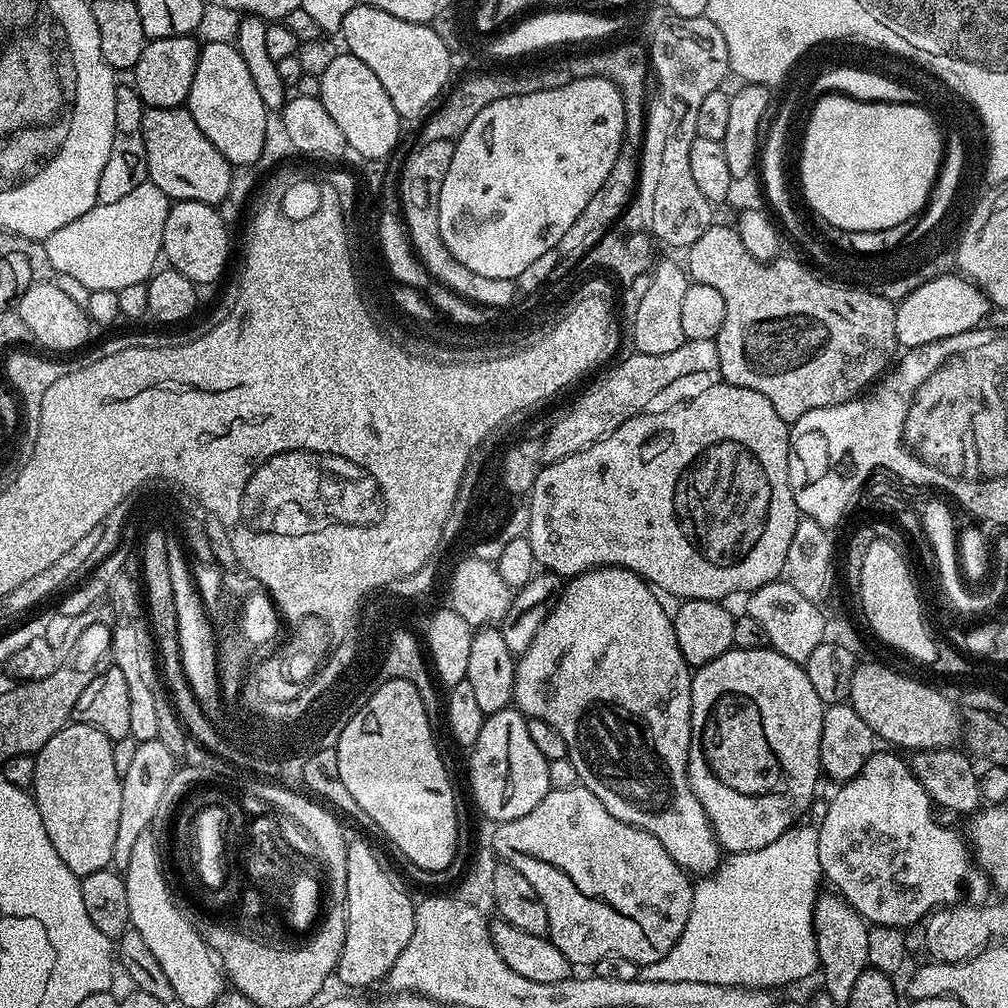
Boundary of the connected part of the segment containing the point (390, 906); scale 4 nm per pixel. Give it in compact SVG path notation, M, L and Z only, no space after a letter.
M359 839L349 843L346 854L348 921L346 942L335 971L338 980L340 976L341 982L352 988L364 988L387 977L398 954L406 950L410 934L414 934L416 913L414 900L392 881L393 873L382 863L375 847L367 839Z

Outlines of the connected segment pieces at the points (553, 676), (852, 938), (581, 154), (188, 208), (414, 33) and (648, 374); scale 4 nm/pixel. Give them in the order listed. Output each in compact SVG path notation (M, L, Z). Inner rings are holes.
M591 568L581 576L571 577L568 584L559 589L550 611L545 615L540 624L538 634L534 642L530 642L528 651L519 657L516 664L516 681L514 682L515 707L524 713L525 717L534 720L545 720L558 734L562 734L562 742L566 742L568 751L567 763L572 764L576 776L581 785L589 788L593 794L618 818L627 824L633 824L635 828L645 828L674 858L681 868L689 874L711 874L722 863L722 849L716 835L712 833L712 823L708 821L706 810L702 810L702 802L694 794L694 790L688 781L688 751L690 750L690 738L692 737L692 678L693 673L688 663L682 658L682 650L678 650L678 638L674 638L674 626L670 612L660 605L661 597L650 587L648 581L643 580L628 568Z
M832 890L826 892L816 897L812 925L816 931L820 968L824 972L823 991L828 992L836 1004L844 1006L852 999L854 982L858 982L861 972L869 967L867 944L870 928L864 917L859 916L843 896Z
M582 76L569 79L569 81L569 84L561 83L551 88L539 88L530 94L498 96L494 102L486 106L486 110L482 110L482 114L478 114L478 118L474 118L474 122L470 122L470 126L466 126L459 140L455 141L454 158L450 158L450 170L446 170L441 198L438 201L438 227L441 231L442 242L448 247L449 254L474 275L481 275L482 278L515 280L532 262L542 257L542 254L557 247L562 234L573 225L578 214L585 210L586 204L607 182L620 149L626 144L624 103L618 86L605 76Z
M197 200L173 203L168 209L164 227L163 259L183 276L190 278L193 284L212 284L223 274L228 264L228 232L229 225L224 223L213 205Z
M357 2L350 14L346 14L342 25L343 36L344 44L348 47L345 49L366 62L370 70L374 70L374 75L378 77L378 82L382 82L386 94L390 94L394 110L398 110L402 118L423 117L426 109L437 103L438 97L449 83L453 53L448 52L442 39L438 38L438 34L428 24L406 22L402 18L394 18L394 14L386 14L386 10L370 6L367 2Z
M685 340L678 350L666 354L642 354L633 351L632 356L620 360L609 372L604 372L576 401L569 412L564 412L542 436L540 459L553 464L570 454L578 454L586 446L609 436L622 422L643 413L671 384L687 376L700 376L703 372L715 373L718 369L718 346L715 340Z

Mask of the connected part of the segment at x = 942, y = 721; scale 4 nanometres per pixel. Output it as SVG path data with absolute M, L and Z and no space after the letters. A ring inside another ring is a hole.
M861 663L856 669L850 682L848 700L852 709L870 726L870 730L877 737L889 740L897 749L908 748L907 750L935 750L946 748L953 743L952 739L957 739L958 729L962 720L958 715L958 708L951 704L942 693L936 688L927 688L924 684L919 684L916 680L911 680L908 676L899 676L892 668L883 668L880 664Z

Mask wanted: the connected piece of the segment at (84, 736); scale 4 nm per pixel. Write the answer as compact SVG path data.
M69 722L35 753L34 782L30 792L38 806L38 814L42 814L42 826L50 838L50 846L58 850L58 858L62 858L64 865L79 877L94 874L94 870L112 864L114 838L118 838L118 814L122 814L122 777L114 770L112 746L113 741L102 734L102 730Z

